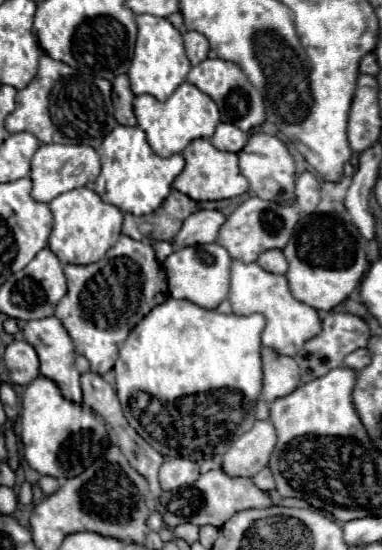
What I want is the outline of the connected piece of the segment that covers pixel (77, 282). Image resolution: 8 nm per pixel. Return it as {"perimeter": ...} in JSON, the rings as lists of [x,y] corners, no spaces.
{"perimeter":[[[121,235],[107,255],[91,265],[65,265],[67,295],[55,309],[55,317],[63,323],[75,343],[77,353],[85,355],[91,371],[105,375],[113,369],[119,347],[129,331],[157,305],[169,297],[163,265],[155,259],[149,241],[135,241]]]}

